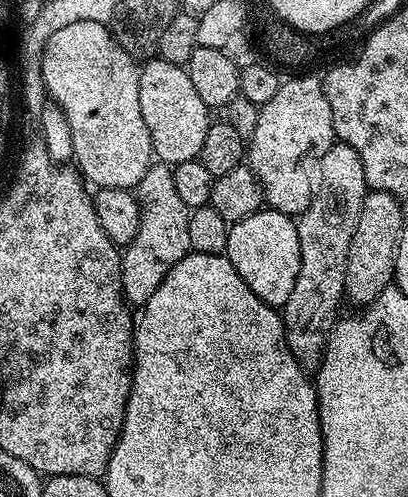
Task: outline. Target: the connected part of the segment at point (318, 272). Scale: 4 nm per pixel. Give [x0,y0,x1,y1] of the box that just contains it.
[281,141,368,369]

